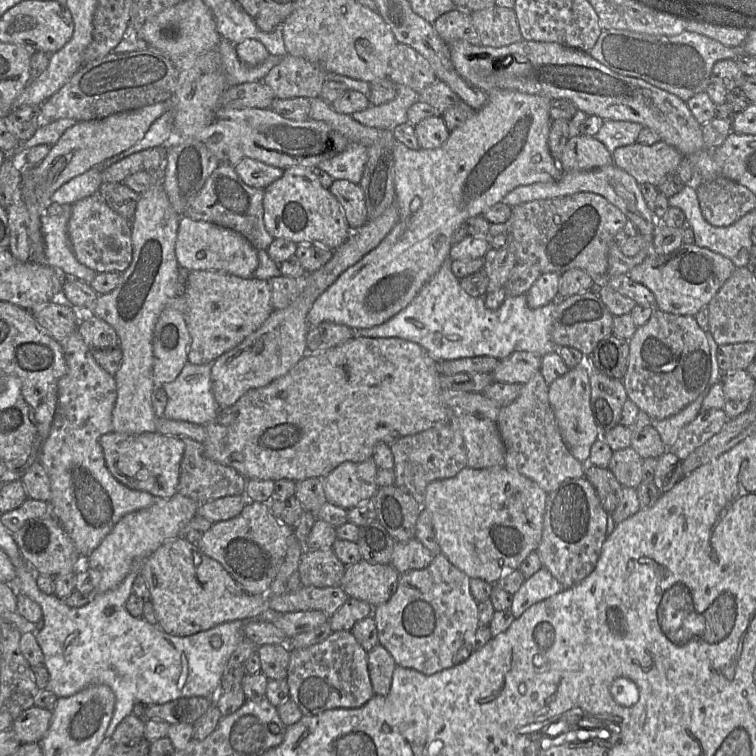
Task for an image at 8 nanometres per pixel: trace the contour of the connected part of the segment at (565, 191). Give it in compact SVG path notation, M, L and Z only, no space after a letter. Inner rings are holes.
M613 163L589 171L565 172L558 181L554 182L519 186L509 192L502 201L510 207L515 207L534 200L557 198L578 192L592 192L605 197L635 225L638 234L643 237L645 243L652 243L657 219L647 206L638 182Z

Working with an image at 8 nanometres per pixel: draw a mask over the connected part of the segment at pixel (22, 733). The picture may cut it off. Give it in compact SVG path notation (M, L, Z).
M34 705L14 720L12 729L22 743L41 742L50 727L52 712Z

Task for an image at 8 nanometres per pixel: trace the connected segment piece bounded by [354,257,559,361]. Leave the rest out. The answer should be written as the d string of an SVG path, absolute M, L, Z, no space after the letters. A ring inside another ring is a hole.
M452 259L444 261L436 274L421 288L415 298L398 314L388 321L372 328L357 329L355 337L390 338L397 337L422 346L436 361L454 360L475 356L491 356L499 361L517 351L535 353L541 358L559 347L552 341L551 332L557 300L539 308L532 309L527 304L526 294L506 297L502 305L491 310L485 306L483 297L468 295L461 287L451 270Z

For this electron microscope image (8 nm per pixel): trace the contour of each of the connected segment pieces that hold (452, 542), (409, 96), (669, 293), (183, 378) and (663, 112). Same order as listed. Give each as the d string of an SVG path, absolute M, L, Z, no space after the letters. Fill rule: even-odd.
M495 466L483 469L465 467L452 478L430 482L427 485L425 494L422 498L422 508L426 509L430 513L435 538L441 548L441 554L443 554L455 567L464 572L468 577L479 578L488 583L495 584L504 574L518 569L520 564L531 552L537 551L542 539L547 495L548 493L545 492L536 482L517 472L509 471L504 466Z
M399 84L393 100L378 106L370 105L351 116L365 126L393 130L397 125L408 122L407 111L417 100L417 92Z
M682 243L673 251L648 255L627 274L646 286L655 296L655 308L676 315L695 316L706 307L724 282L735 270L733 262L708 248Z
M187 362L178 377L162 389L167 395L166 419L206 425L220 412L211 389L211 364Z
M524 39L501 47L473 45L461 40L448 45L457 73L484 92L516 90L551 100L566 99L587 115L639 123L654 130L661 141L690 159L694 166L694 183L723 177L714 161L715 149L704 149L702 125L693 116L687 102L644 80L617 74L587 52L555 42Z

